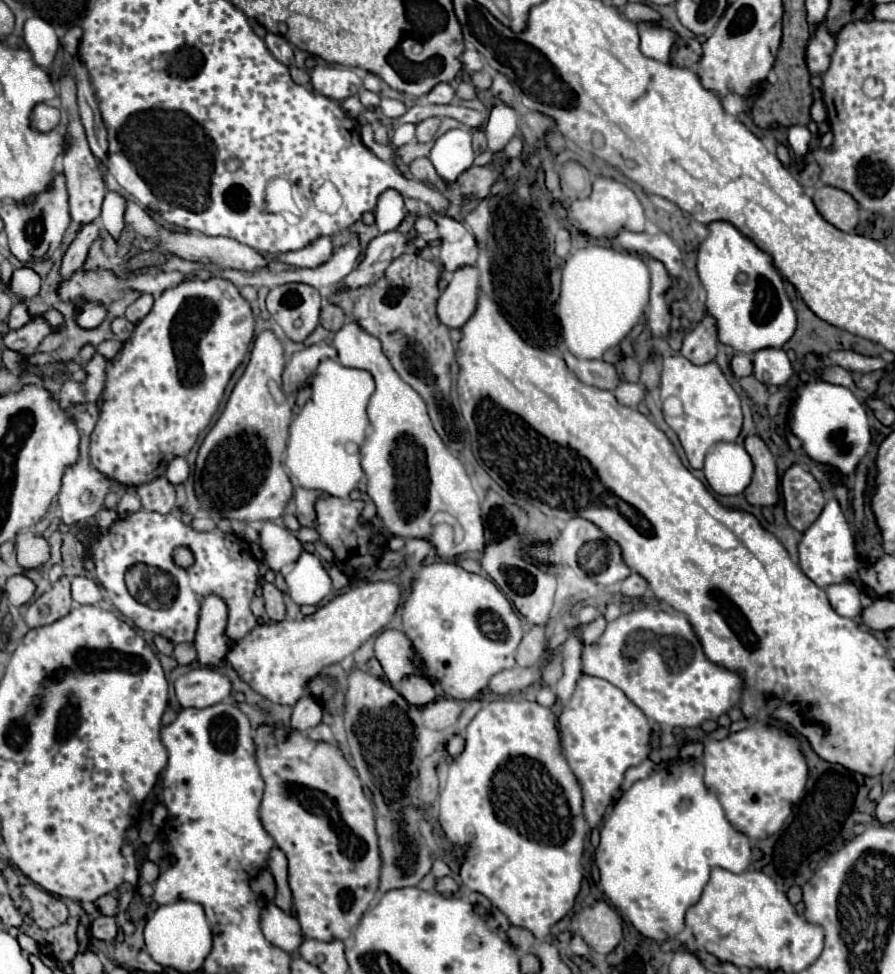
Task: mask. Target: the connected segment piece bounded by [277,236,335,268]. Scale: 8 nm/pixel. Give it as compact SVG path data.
M323 236L301 250L287 252L287 254L281 254L277 258L295 266L295 268L315 268L315 266L321 266L323 262L327 262L327 258L331 258L331 254L335 254L333 238Z

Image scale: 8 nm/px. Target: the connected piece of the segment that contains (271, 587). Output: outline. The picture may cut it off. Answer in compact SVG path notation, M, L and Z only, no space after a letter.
M263 584L263 598L265 598L265 610L269 620L281 622L285 620L285 604L283 604L283 594L275 588L275 584Z

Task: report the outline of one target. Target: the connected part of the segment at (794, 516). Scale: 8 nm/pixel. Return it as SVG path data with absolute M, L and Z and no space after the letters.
M791 466L785 472L781 480L781 494L787 522L799 532L805 532L825 506L825 494L819 482L801 466Z

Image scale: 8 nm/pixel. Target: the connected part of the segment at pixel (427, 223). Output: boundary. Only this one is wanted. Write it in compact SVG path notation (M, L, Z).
M419 214L417 222L415 222L415 230L417 230L419 234L429 234L429 232L431 232L431 228L433 228L433 230L437 228L435 220L433 220L431 216L427 216L427 214Z

